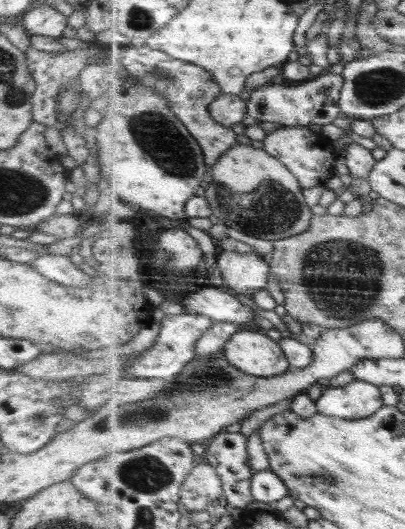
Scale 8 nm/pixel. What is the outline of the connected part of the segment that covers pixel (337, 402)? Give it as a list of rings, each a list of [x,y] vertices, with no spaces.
[[[368,381],[331,387],[317,400],[318,410],[326,416],[362,419],[374,416],[384,405],[381,385]]]

